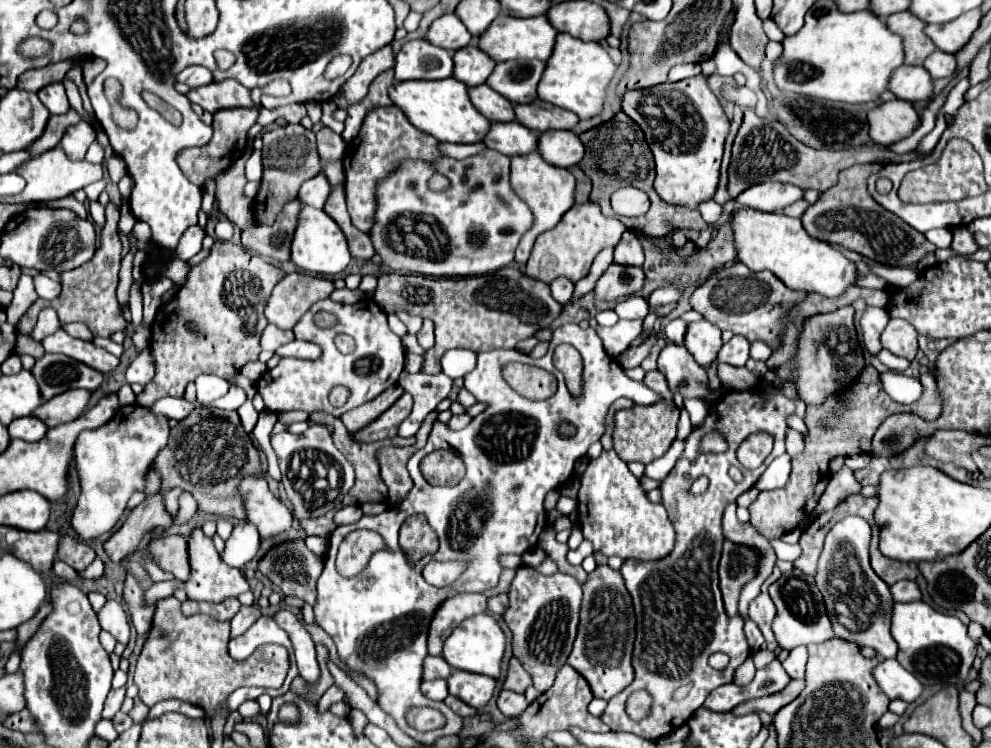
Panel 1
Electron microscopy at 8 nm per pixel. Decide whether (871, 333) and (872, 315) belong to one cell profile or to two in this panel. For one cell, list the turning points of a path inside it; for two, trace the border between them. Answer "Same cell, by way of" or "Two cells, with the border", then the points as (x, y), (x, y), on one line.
Same cell, by way of (868, 329)

